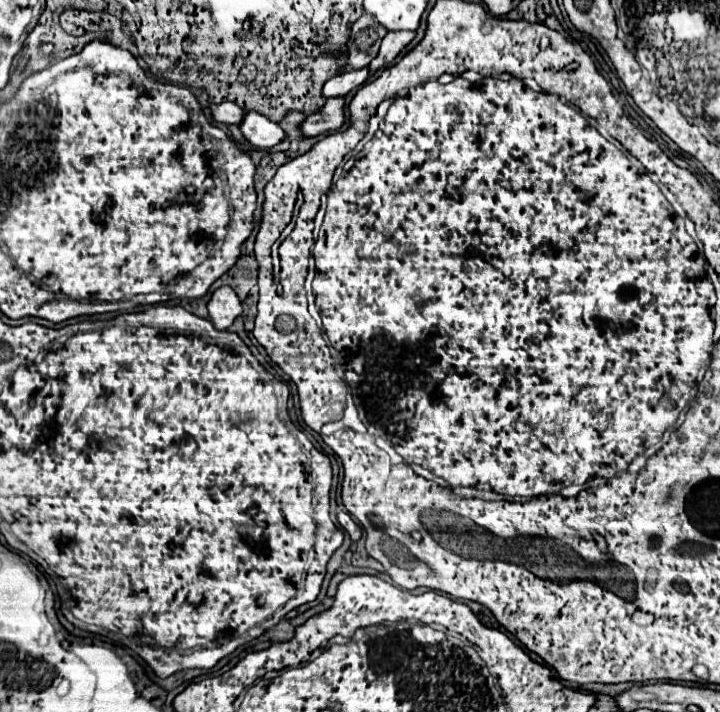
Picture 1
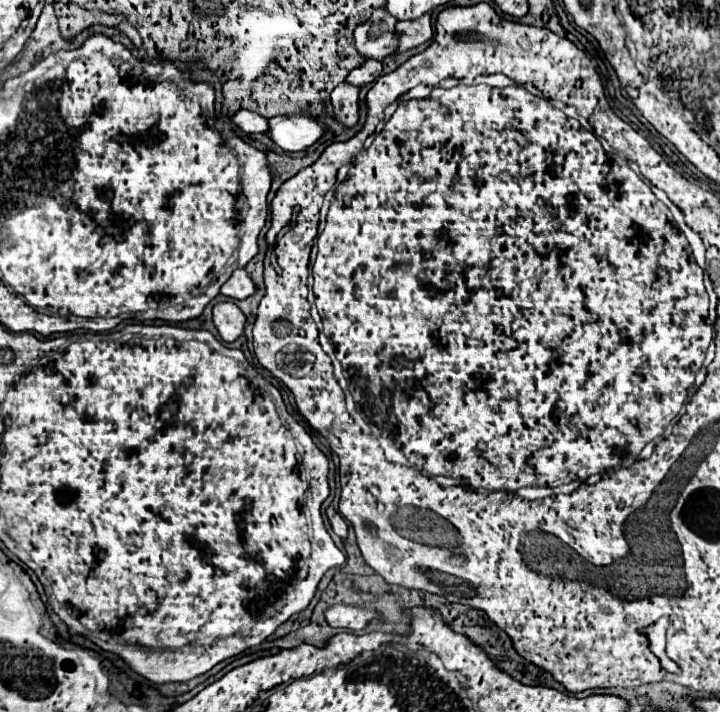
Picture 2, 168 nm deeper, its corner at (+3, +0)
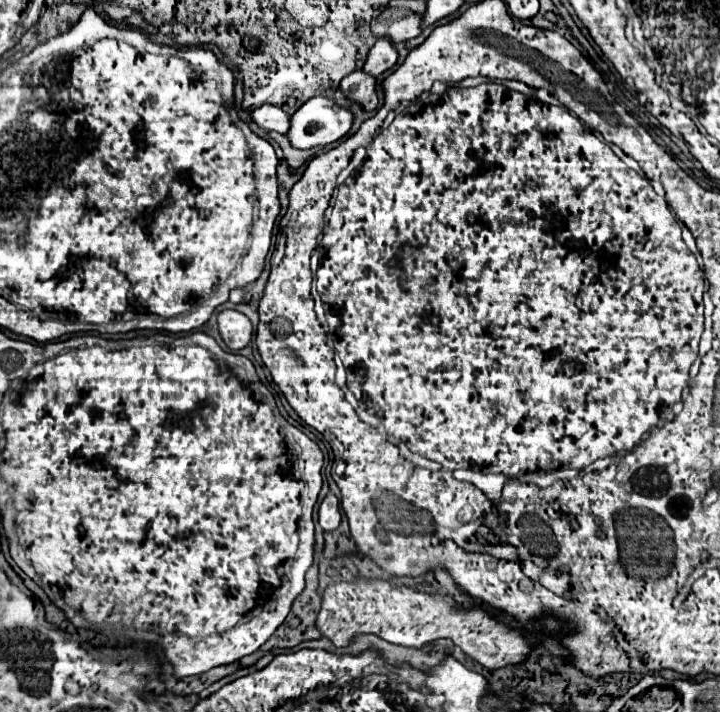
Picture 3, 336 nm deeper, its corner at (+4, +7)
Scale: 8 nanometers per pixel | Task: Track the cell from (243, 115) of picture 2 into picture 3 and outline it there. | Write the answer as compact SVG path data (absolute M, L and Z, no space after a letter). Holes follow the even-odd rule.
M265 104L265 106L251 110L251 120L267 132L275 130L275 132L285 134L289 130L289 116L281 108L271 106L271 104Z

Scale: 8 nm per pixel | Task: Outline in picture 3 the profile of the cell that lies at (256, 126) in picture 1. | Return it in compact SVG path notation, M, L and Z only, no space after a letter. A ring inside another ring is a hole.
M325 96L309 98L291 116L287 138L293 148L325 146L345 136L353 124L353 114Z

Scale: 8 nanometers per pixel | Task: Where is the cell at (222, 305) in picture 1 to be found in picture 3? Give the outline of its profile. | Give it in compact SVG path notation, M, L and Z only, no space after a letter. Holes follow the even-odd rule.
M223 310L217 316L217 324L219 324L219 332L223 342L235 352L241 350L249 344L251 340L251 322L245 314L237 312L237 310Z

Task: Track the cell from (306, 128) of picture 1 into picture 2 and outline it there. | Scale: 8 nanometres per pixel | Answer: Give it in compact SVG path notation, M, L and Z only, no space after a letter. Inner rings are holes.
M340 83L332 91L332 105L340 123L344 123L346 127L356 125L360 117L360 87Z

